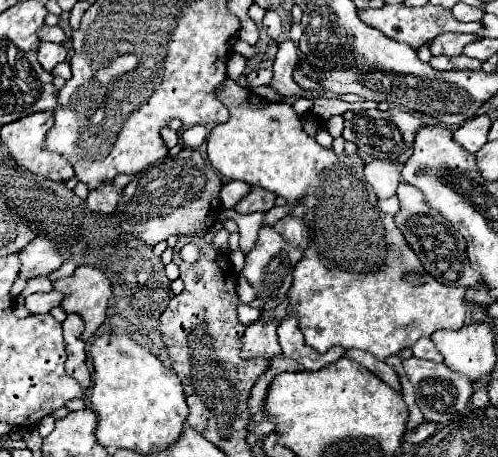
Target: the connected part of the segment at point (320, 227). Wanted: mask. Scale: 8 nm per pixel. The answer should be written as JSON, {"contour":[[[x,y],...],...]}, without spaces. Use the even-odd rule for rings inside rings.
{"contour":[[[228,80],[220,88],[220,100],[228,104],[230,118],[212,128],[206,138],[210,164],[230,180],[242,180],[252,186],[270,190],[286,202],[300,202],[306,206],[304,222],[309,229],[310,242],[304,258],[294,268],[294,282],[288,292],[290,308],[298,314],[298,328],[306,344],[324,354],[332,346],[360,348],[374,354],[378,360],[412,348],[418,338],[432,336],[440,328],[462,328],[466,320],[466,290],[464,286],[446,286],[436,282],[420,264],[414,250],[406,244],[394,218],[382,212],[376,204],[372,186],[364,180],[362,160],[346,154],[336,156],[310,138],[300,124],[300,116],[286,102],[268,102],[258,98],[252,90]]]}

